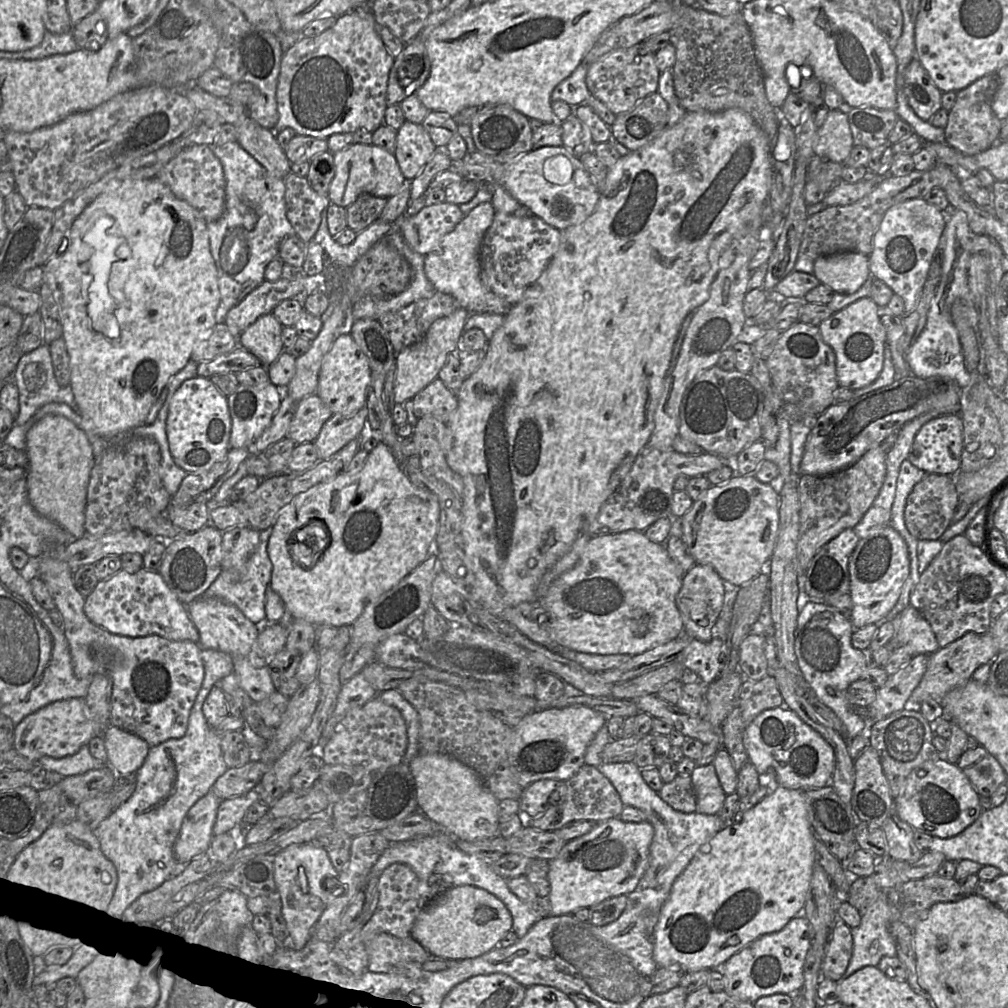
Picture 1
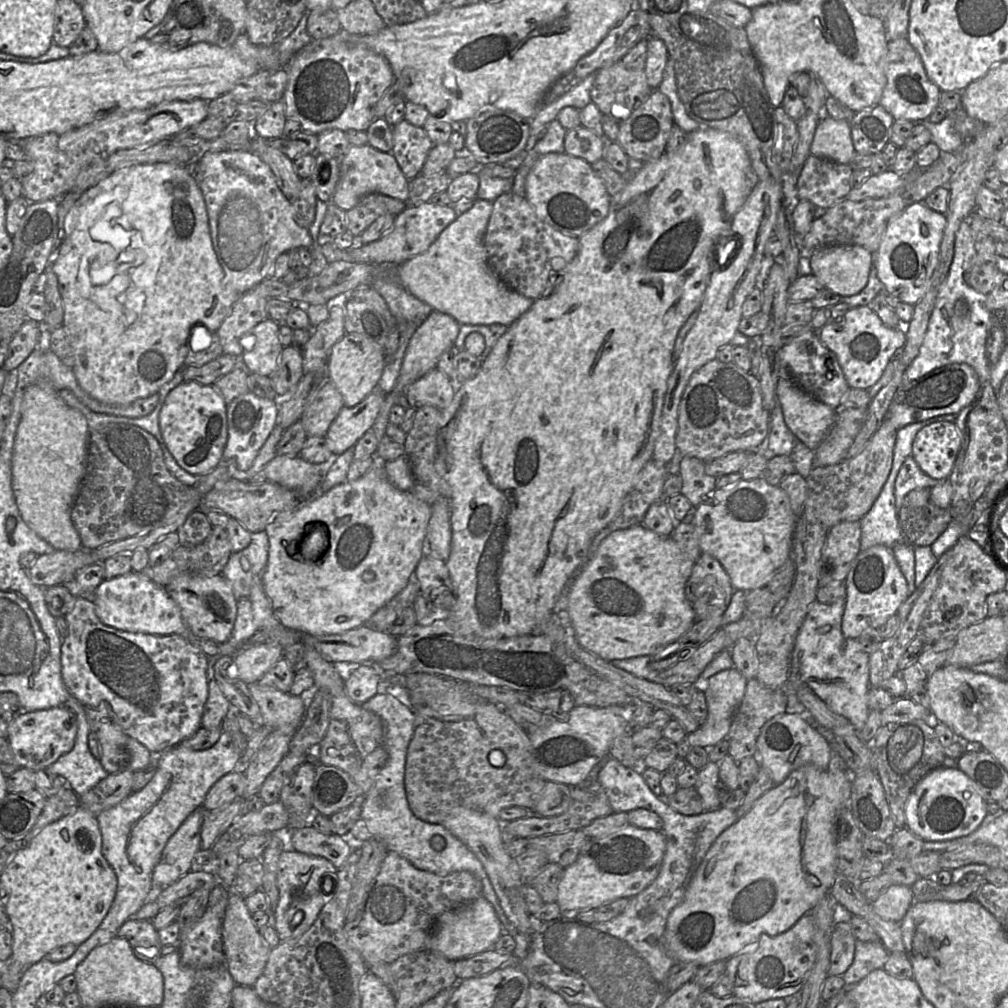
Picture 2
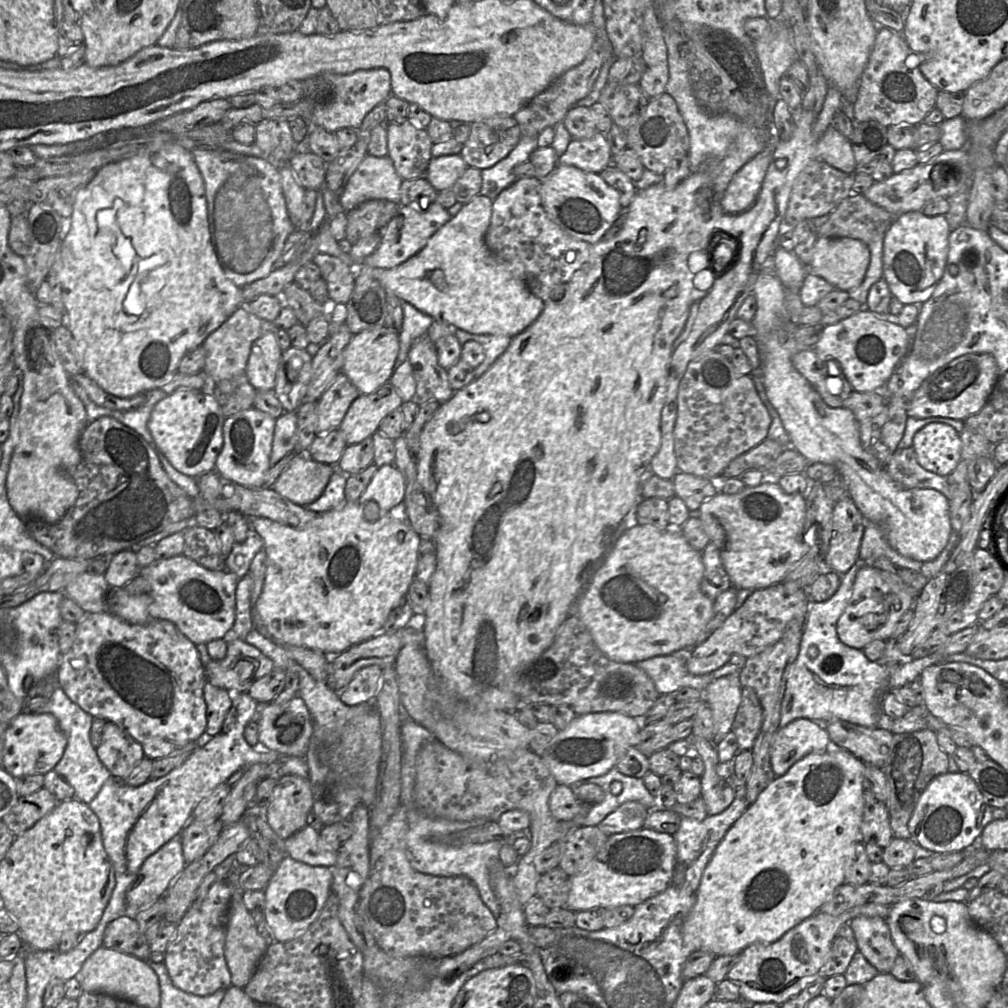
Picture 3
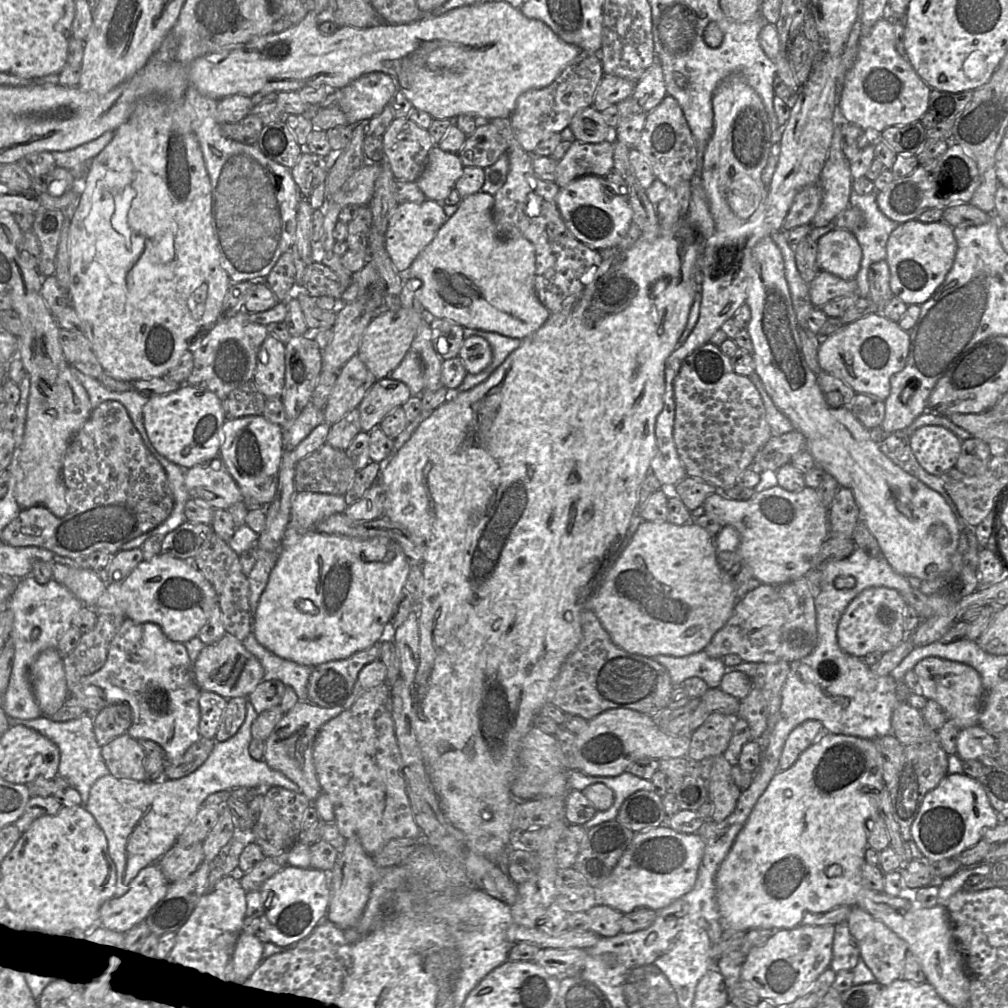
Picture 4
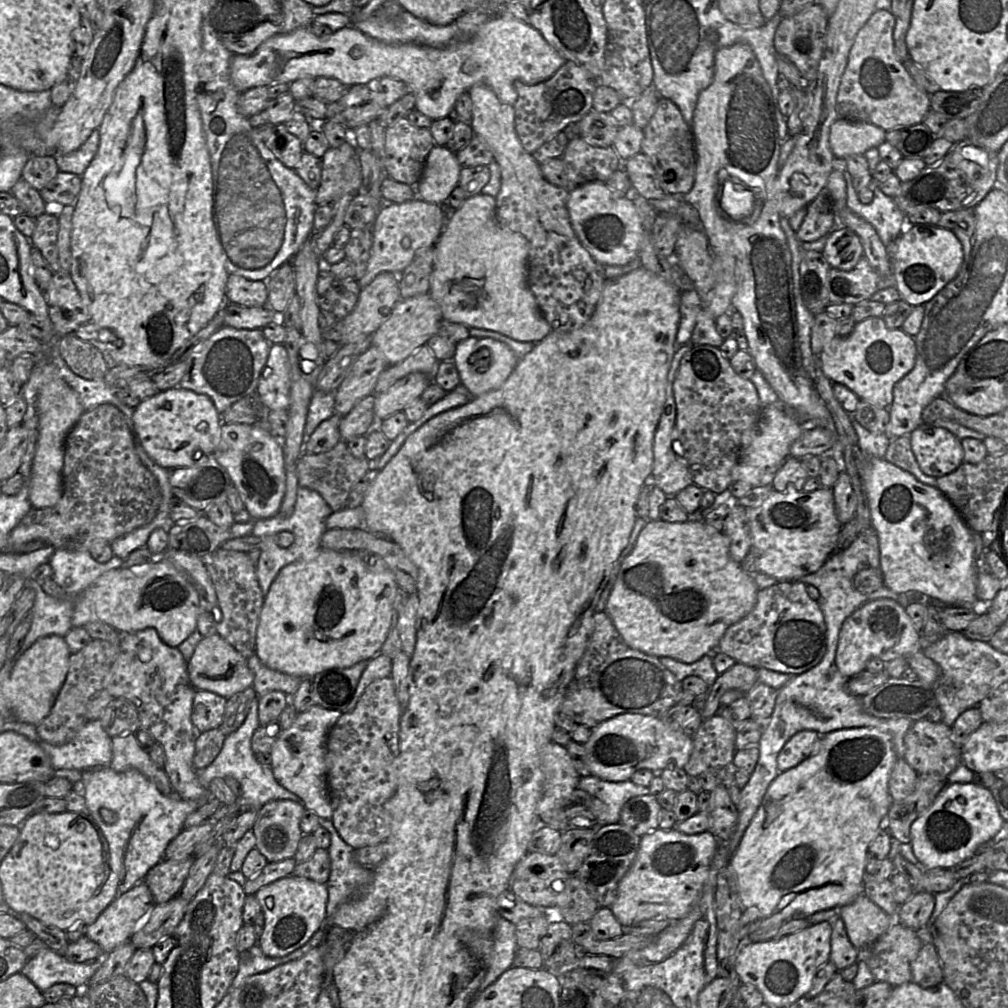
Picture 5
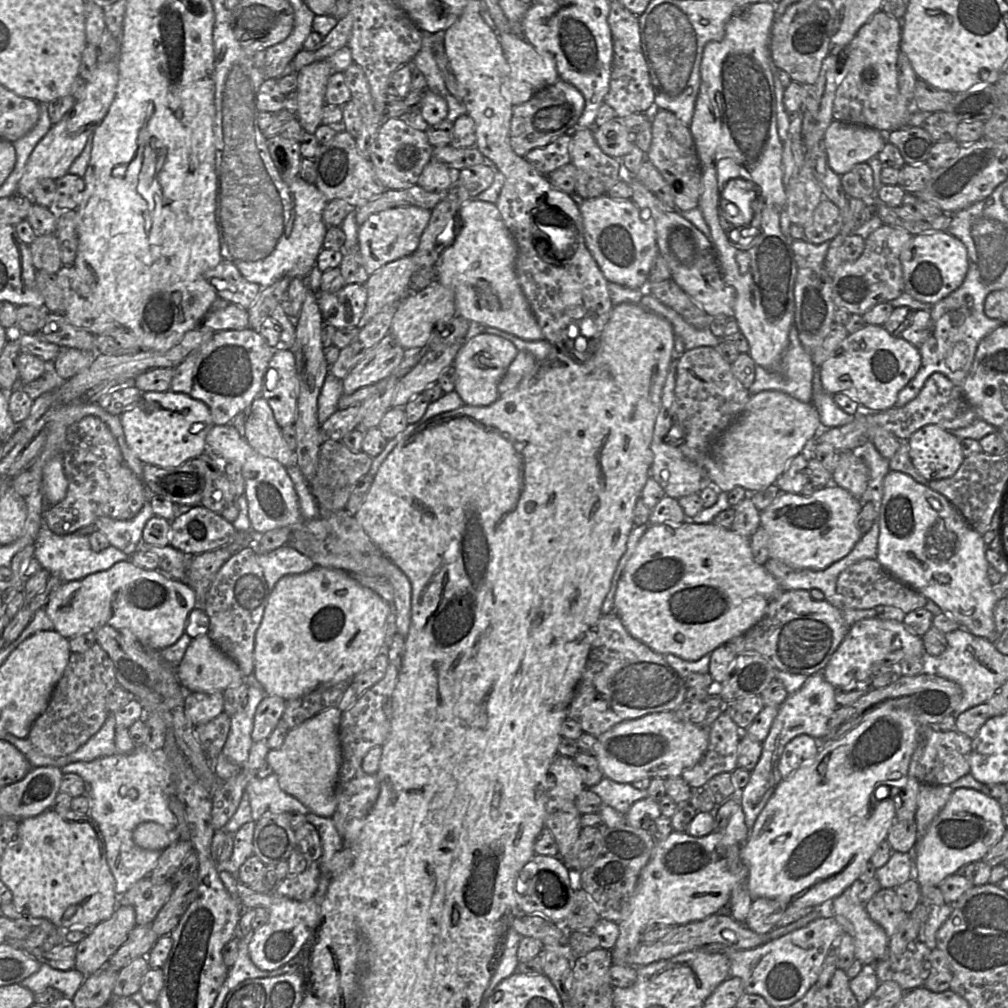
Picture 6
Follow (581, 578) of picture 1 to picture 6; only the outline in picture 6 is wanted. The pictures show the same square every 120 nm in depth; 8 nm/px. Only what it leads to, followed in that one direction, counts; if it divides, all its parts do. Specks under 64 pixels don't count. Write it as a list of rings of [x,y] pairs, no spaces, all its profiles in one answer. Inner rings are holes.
[[[691,520],[675,524],[654,524],[643,534],[634,554],[627,562],[616,589],[614,597],[614,611],[621,619],[627,631],[637,640],[641,641],[653,651],[661,654],[674,654],[687,661],[697,661],[706,654],[711,654],[719,646],[725,645],[735,637],[740,636],[755,624],[757,624],[765,615],[770,603],[776,599],[783,590],[777,580],[771,575],[763,565],[754,561],[750,538],[743,537],[730,529],[724,529],[711,523],[694,523]]]

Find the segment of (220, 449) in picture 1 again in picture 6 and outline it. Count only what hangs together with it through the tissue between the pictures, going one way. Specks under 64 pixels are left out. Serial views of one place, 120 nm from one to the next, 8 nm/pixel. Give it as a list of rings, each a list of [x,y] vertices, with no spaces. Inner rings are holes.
[[[170,390],[143,392],[134,406],[128,408],[119,417],[129,449],[144,465],[149,464],[160,468],[178,467],[205,453],[206,436],[214,426],[209,408],[204,402]]]

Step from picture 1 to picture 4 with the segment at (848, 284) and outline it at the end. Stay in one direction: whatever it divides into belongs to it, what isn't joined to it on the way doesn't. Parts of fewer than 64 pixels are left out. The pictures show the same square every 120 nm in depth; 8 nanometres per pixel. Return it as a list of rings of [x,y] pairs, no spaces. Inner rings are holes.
[[[833,229],[818,240],[817,260],[822,271],[850,280],[859,272],[862,249],[851,231]]]

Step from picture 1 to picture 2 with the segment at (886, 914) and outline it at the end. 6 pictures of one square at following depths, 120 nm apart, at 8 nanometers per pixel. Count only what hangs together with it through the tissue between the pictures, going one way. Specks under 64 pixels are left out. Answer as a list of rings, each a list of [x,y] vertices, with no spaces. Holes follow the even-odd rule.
[[[856,939],[854,960],[842,976],[846,986],[854,986],[870,972],[882,969],[889,955],[881,941],[863,942]]]

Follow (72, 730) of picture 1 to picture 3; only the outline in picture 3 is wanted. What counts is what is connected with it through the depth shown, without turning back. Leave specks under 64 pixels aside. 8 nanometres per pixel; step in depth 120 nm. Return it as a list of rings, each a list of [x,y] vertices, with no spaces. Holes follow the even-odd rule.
[[[22,711],[8,725],[4,734],[2,768],[13,778],[25,775],[46,774],[60,761],[67,745],[67,738],[58,721],[50,713]]]

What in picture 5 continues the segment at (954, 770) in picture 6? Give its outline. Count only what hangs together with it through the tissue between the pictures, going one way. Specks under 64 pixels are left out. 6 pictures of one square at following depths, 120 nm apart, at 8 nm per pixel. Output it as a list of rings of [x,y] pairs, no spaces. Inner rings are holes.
[[[914,721],[904,737],[907,763],[920,774],[938,774],[944,778],[962,762],[961,747],[952,740],[952,728],[942,722]]]

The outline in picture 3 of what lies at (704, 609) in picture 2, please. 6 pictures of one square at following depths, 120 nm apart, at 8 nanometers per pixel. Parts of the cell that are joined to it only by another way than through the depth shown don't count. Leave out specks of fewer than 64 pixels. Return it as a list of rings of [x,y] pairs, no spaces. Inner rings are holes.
[[[710,542],[701,553],[704,564],[701,591],[708,598],[715,600],[729,589],[732,583],[722,563],[719,550],[713,543]]]

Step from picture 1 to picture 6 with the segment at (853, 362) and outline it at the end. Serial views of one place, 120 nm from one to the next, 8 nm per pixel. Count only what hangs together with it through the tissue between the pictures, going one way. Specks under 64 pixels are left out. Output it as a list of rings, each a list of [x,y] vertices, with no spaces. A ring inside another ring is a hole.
[[[866,324],[857,332],[851,333],[840,346],[821,365],[821,382],[823,389],[834,395],[843,392],[863,406],[864,413],[881,412],[896,405],[899,392],[916,375],[921,366],[919,349],[903,339],[892,336],[884,326]]]

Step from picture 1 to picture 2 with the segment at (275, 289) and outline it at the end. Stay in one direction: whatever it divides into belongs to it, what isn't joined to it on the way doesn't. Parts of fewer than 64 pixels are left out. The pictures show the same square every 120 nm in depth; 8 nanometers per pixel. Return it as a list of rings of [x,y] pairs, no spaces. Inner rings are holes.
[[[247,291],[238,297],[230,313],[215,332],[222,345],[223,354],[240,359],[244,348],[241,339],[250,335],[250,331],[268,318],[267,298],[253,291]]]

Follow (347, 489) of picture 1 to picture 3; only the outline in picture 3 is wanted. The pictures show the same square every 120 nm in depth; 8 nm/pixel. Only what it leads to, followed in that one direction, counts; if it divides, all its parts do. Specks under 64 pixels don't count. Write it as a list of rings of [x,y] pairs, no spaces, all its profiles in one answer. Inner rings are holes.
[[[346,502],[342,507],[319,514],[302,528],[295,528],[264,517],[249,518],[263,539],[267,571],[262,593],[255,605],[258,615],[274,643],[287,647],[305,647],[326,655],[340,654],[365,642],[384,629],[391,611],[416,578],[421,535],[407,520],[398,520],[389,512],[376,521],[364,517],[363,506]]]

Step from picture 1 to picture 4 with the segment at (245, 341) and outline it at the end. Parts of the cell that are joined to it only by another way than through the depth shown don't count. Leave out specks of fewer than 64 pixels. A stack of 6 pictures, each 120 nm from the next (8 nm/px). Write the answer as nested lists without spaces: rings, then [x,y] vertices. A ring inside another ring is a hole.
[[[269,334],[259,348],[254,382],[266,398],[281,398],[285,376],[285,344]]]

